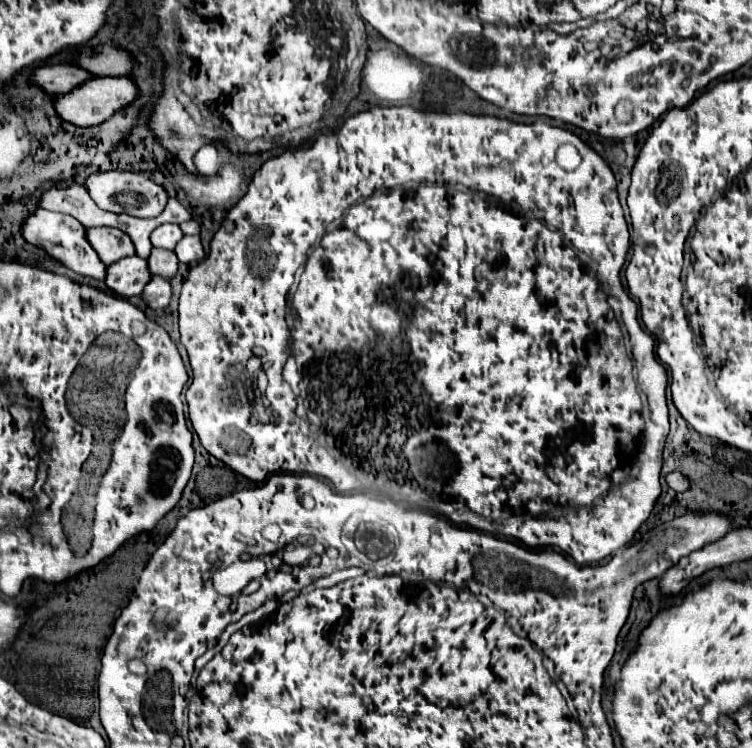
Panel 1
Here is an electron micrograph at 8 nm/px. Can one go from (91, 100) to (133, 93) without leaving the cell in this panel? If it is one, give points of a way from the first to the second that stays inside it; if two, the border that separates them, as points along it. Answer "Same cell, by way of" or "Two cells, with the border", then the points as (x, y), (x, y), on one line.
Same cell, by way of (112, 90)

